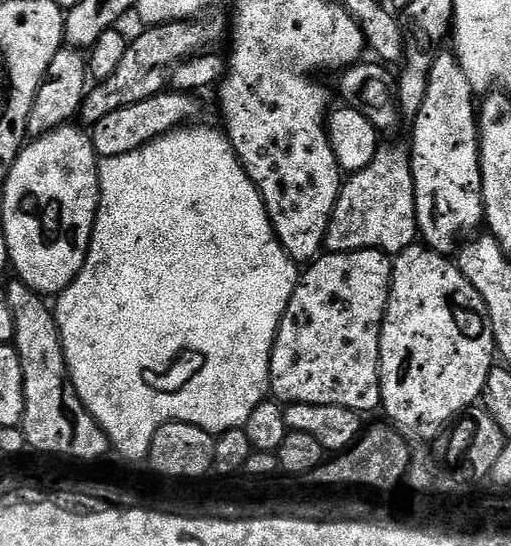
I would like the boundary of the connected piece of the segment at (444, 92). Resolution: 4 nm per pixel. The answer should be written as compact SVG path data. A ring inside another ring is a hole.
M438 53L429 70L423 108L419 108L417 117L411 122L417 232L420 241L438 254L452 255L462 239L472 235L476 231L473 229L477 225L480 227L485 220L485 205L481 199L478 113L473 89L467 84L467 76L463 76L463 68L459 68L456 54Z

